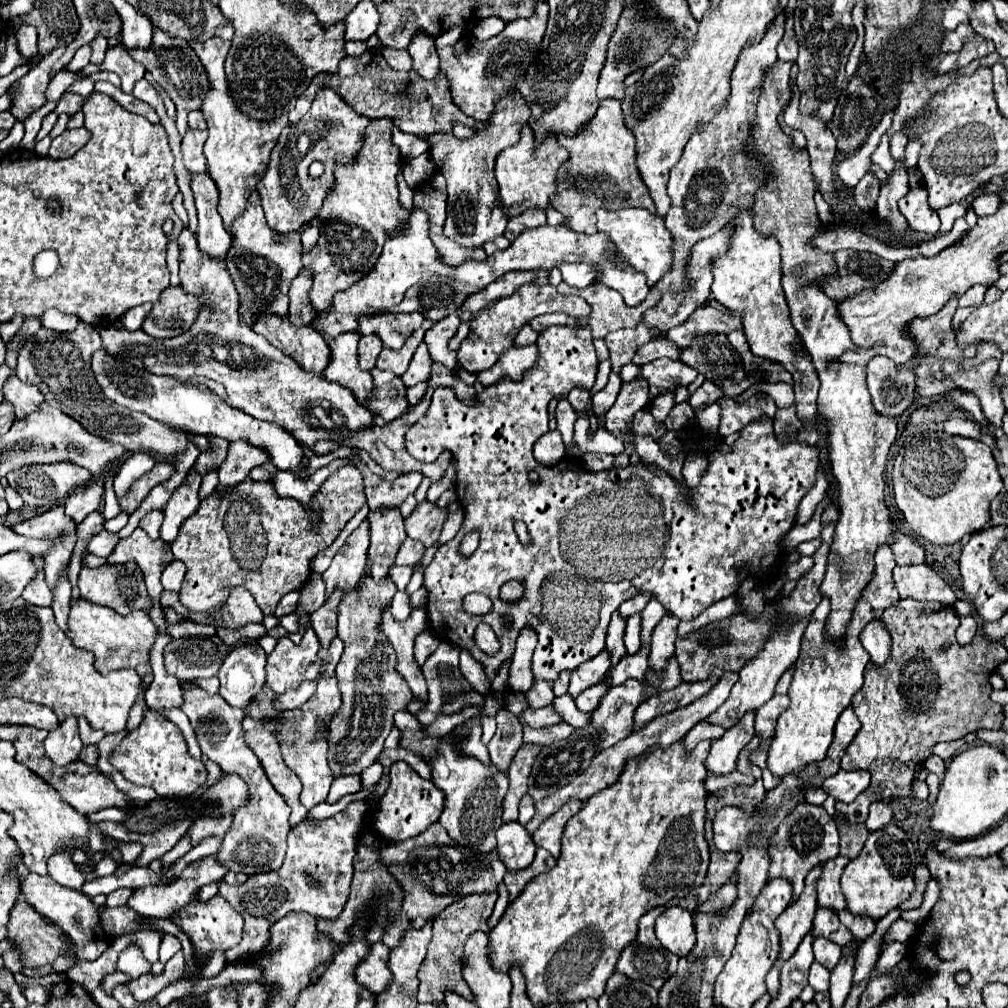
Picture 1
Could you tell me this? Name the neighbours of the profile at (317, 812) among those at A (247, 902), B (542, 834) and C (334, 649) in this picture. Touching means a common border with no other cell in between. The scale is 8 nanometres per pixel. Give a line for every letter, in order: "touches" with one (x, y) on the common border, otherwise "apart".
A: touches (337, 813)
B: apart
C: apart

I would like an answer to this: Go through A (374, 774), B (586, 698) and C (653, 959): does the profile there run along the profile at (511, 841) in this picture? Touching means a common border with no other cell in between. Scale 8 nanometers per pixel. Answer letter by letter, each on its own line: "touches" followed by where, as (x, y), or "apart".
A: apart
B: apart
C: apart

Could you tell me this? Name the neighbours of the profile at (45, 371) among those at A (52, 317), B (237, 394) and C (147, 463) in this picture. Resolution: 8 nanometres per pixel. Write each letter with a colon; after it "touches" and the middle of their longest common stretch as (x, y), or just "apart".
A: touches (60, 330)
B: touches (100, 338)
C: touches (144, 451)

